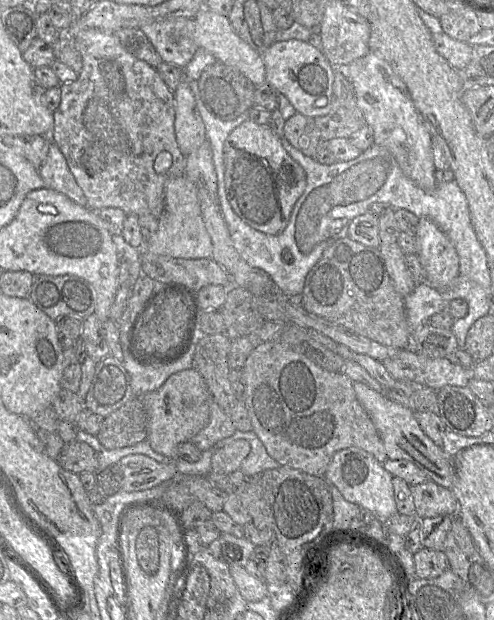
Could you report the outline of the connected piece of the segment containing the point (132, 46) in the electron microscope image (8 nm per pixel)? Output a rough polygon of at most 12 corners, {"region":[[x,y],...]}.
{"region":[[139,28],[114,32],[121,46],[156,69],[162,58]]}

